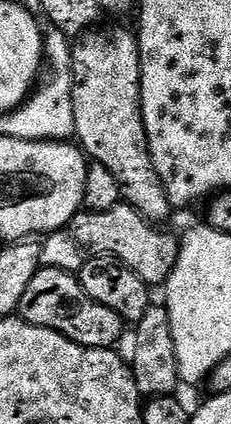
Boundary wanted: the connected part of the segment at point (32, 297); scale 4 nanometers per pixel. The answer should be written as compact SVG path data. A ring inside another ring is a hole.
M42 267L31 279L23 300L17 308L20 320L35 327L43 327L92 349L113 349L116 341L124 335L127 323L111 307L93 301L87 291L83 291L80 280L74 274L58 269Z

